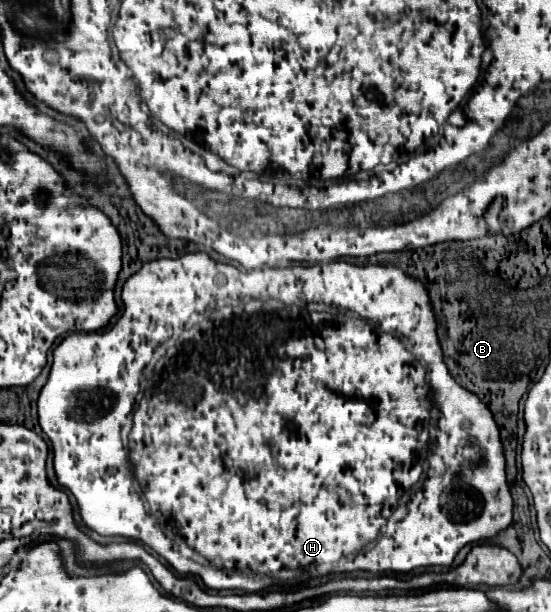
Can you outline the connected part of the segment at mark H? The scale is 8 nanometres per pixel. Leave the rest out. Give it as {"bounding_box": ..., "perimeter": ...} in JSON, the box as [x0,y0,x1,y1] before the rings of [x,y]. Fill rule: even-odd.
{"bounding_box":[38,252,512,592],"perimeter":[[[192,252],[192,254],[184,254],[184,256],[182,256],[182,258],[176,258],[176,260],[170,260],[170,258],[162,258],[162,260],[154,260],[154,262],[148,262],[148,264],[144,264],[144,266],[142,266],[142,268],[140,268],[140,272],[136,272],[136,274],[134,274],[134,276],[130,276],[130,278],[128,278],[128,280],[126,280],[126,284],[124,284],[124,292],[122,292],[122,300],[124,300],[124,314],[122,314],[122,316],[120,316],[120,318],[118,318],[118,320],[116,320],[116,324],[114,324],[114,326],[112,326],[112,328],[110,328],[110,330],[106,330],[106,332],[98,332],[98,334],[68,334],[68,336],[66,336],[66,338],[64,338],[64,340],[62,340],[62,342],[60,342],[60,344],[58,344],[58,346],[56,346],[56,350],[54,350],[54,352],[52,352],[52,354],[54,354],[54,362],[52,362],[52,370],[50,370],[50,378],[48,378],[48,382],[46,382],[46,386],[44,386],[44,388],[42,388],[42,392],[40,392],[40,398],[38,398],[38,416],[40,416],[40,426],[42,426],[42,430],[44,430],[44,434],[46,434],[46,436],[48,436],[48,438],[50,438],[50,442],[52,442],[52,448],[54,448],[54,470],[56,470],[56,476],[58,476],[58,482],[60,482],[60,484],[62,484],[62,486],[66,486],[66,488],[68,488],[68,490],[70,490],[70,492],[72,492],[72,494],[74,494],[74,496],[76,496],[76,500],[78,500],[78,506],[80,506],[80,514],[82,514],[82,520],[84,520],[84,522],[86,522],[86,526],[88,526],[88,528],[92,528],[92,530],[96,530],[96,532],[98,532],[98,534],[102,534],[102,536],[122,536],[122,538],[130,538],[130,540],[138,540],[138,542],[142,542],[142,544],[146,544],[146,546],[150,546],[150,548],[152,548],[152,550],[156,550],[156,552],[158,552],[158,554],[160,554],[160,556],[162,556],[162,558],[164,558],[164,560],[166,560],[166,562],[168,562],[168,564],[170,564],[170,566],[172,566],[172,568],[174,568],[174,570],[176,570],[176,572],[178,572],[178,574],[192,574],[192,576],[200,576],[200,578],[202,578],[202,582],[204,582],[204,584],[206,584],[206,586],[208,586],[208,588],[212,588],[212,590],[244,590],[244,592],[260,592],[260,590],[276,590],[276,588],[278,588],[278,586],[290,586],[290,584],[294,584],[294,582],[290,582],[290,580],[296,580],[296,582],[300,582],[300,580],[306,580],[306,578],[310,578],[310,572],[312,572],[312,574],[314,574],[314,570],[316,570],[316,574],[314,574],[314,576],[326,576],[326,574],[330,574],[330,572],[354,572],[354,570],[366,570],[366,572],[372,572],[372,574],[382,574],[382,572],[410,572],[410,570],[414,570],[414,568],[420,568],[420,566],[450,566],[450,564],[452,564],[452,560],[454,560],[454,556],[456,556],[456,554],[458,554],[458,550],[460,550],[460,548],[462,548],[462,546],[466,546],[466,544],[470,544],[470,542],[478,542],[478,540],[482,540],[482,538],[492,538],[492,536],[494,536],[494,534],[498,534],[498,532],[500,532],[500,530],[504,530],[504,528],[506,528],[506,526],[508,526],[508,524],[510,524],[510,522],[512,522],[512,496],[510,496],[510,490],[508,490],[508,486],[506,486],[506,472],[504,472],[504,466],[506,466],[506,462],[504,462],[504,450],[502,450],[502,444],[500,444],[500,434],[498,434],[498,426],[496,426],[496,424],[494,424],[494,418],[492,418],[492,414],[490,414],[490,410],[488,410],[488,408],[486,408],[486,406],[484,406],[484,404],[482,404],[482,402],[480,402],[480,400],[478,400],[478,396],[476,396],[476,394],[472,394],[472,392],[468,392],[468,390],[464,390],[464,388],[462,388],[462,386],[458,386],[458,384],[456,384],[456,382],[454,382],[454,380],[452,380],[452,376],[450,376],[450,374],[448,374],[448,369],[447,369],[447,366],[446,366],[446,364],[444,364],[444,360],[443,360],[443,354],[442,354],[442,350],[441,350],[441,347],[440,347],[440,346],[438,346],[438,338],[436,338],[436,320],[434,320],[434,314],[432,314],[432,306],[430,306],[430,300],[428,300],[428,292],[426,292],[426,288],[424,288],[424,286],[422,286],[422,284],[420,284],[420,282],[418,282],[418,280],[414,280],[414,278],[410,278],[410,276],[406,276],[406,274],[404,274],[404,272],[402,272],[402,270],[398,270],[398,268],[392,268],[392,266],[354,266],[354,264],[348,264],[348,262],[334,262],[334,264],[324,264],[324,266],[320,266],[320,264],[316,264],[316,266],[292,266],[292,268],[272,268],[272,270],[260,270],[260,272],[256,272],[256,274],[254,274],[254,272],[244,272],[244,270],[238,270],[238,268],[234,268],[234,266],[230,266],[230,264],[220,264],[220,262],[214,262],[214,260],[212,260],[212,258],[210,258],[210,256],[206,256],[206,254],[204,254],[204,252]],[[282,294],[292,294],[292,296],[298,296],[298,298],[300,298],[300,300],[301,300],[301,301],[302,301],[302,302],[303,302],[303,301],[304,301],[304,302],[306,302],[306,303],[309,303],[309,302],[314,302],[314,303],[316,303],[316,304],[328,304],[328,306],[330,306],[330,308],[331,308],[331,314],[328,314],[328,312],[326,312],[326,310],[310,310],[310,308],[300,308],[300,306],[296,306],[296,304],[284,304],[284,302],[280,302],[280,300],[270,300],[270,302],[268,302],[268,300],[269,300],[269,299],[270,299],[270,296],[282,296]],[[176,328],[180,328],[180,332],[178,332],[178,340],[176,340],[176,342],[170,342],[170,346],[168,346],[168,348],[166,348],[166,346],[164,346],[164,350],[162,350],[162,348],[160,348],[160,352],[158,352],[158,356],[156,356],[156,360],[154,360],[154,374],[156,374],[156,370],[158,370],[158,372],[160,372],[160,376],[158,376],[158,382],[156,382],[156,384],[154,384],[154,382],[152,382],[152,384],[142,384],[142,378],[144,378],[144,364],[148,364],[148,360],[152,360],[152,352],[156,352],[156,348],[158,348],[158,346],[160,346],[160,344],[162,344],[162,342],[164,342],[164,340],[168,340],[168,336],[172,336],[172,332],[174,332],[174,330],[176,330]],[[388,330],[396,330],[396,334],[398,334],[398,336],[400,336],[400,338],[402,338],[402,340],[406,340],[406,344],[408,344],[408,352],[406,352],[406,348],[404,348],[404,346],[402,346],[402,342],[400,342],[400,340],[398,340],[398,336],[394,336],[394,334],[392,334],[392,332],[388,332]],[[410,352],[412,352],[412,354],[414,354],[414,356],[416,356],[416,358],[422,358],[422,361],[423,361],[423,360],[424,360],[424,364],[425,364],[425,366],[426,366],[426,368],[424,368],[424,366],[420,366],[420,364],[416,364],[416,360],[414,360],[414,356],[412,356],[412,354],[410,354]],[[134,406],[136,406],[136,410],[132,410],[132,416],[134,416],[134,428],[132,428],[132,434],[130,434],[130,448],[127,448],[127,447],[124,447],[124,445],[123,445],[123,444],[122,444],[122,442],[121,442],[121,439],[120,439],[120,436],[121,436],[121,430],[122,430],[122,428],[123,428],[123,424],[124,424],[124,414],[125,414],[125,413],[124,413],[124,412],[125,412],[125,411],[127,411],[127,414],[128,414],[128,415],[130,415],[130,411],[131,411],[131,410],[130,410],[130,409],[131,409],[131,408],[134,408]],[[428,416],[430,416],[430,418],[429,418],[429,421],[428,421],[428,422],[429,422],[429,424],[430,424],[430,426],[431,426],[431,427],[432,427],[432,428],[434,428],[434,429],[429,429],[429,432],[430,432],[430,434],[428,434],[428,428],[426,428],[426,426],[424,426],[424,428],[418,428],[418,424],[422,424],[422,422],[426,422],[426,420],[428,420]],[[464,420],[466,420],[466,422],[468,422],[468,426],[462,426],[462,422],[464,422]],[[478,446],[480,446],[480,450],[482,450],[482,454],[484,454],[484,462],[480,462],[480,464],[478,464],[478,462],[476,462],[476,460],[474,460],[474,452],[478,452]],[[426,456],[428,456],[428,464],[432,464],[432,458],[434,458],[434,460],[436,460],[436,464],[434,464],[434,466],[432,466],[432,472],[428,472],[428,480],[424,480],[424,484],[420,484],[420,486],[418,486],[418,490],[416,490],[416,482],[422,482],[422,480],[420,480],[420,478],[422,478],[422,460],[426,460]],[[468,462],[470,462],[470,464],[472,464],[472,472],[470,472],[470,474],[466,474],[466,472],[464,472],[464,466],[468,466]],[[404,494],[405,494],[405,495],[406,495],[406,496],[407,496],[407,497],[408,497],[408,499],[409,499],[409,500],[408,500],[408,503],[407,503],[407,505],[406,505],[406,506],[403,506],[403,505],[401,505],[401,500],[400,500],[400,498],[402,498],[402,496],[404,496]]]}

